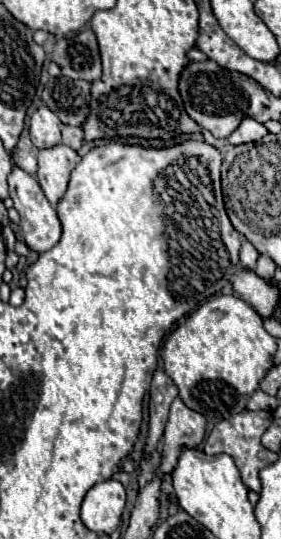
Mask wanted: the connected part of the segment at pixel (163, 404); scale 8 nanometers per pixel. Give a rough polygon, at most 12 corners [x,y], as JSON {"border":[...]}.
{"border":[[164,370],[150,388],[150,430],[146,452],[162,438],[178,388]]}

